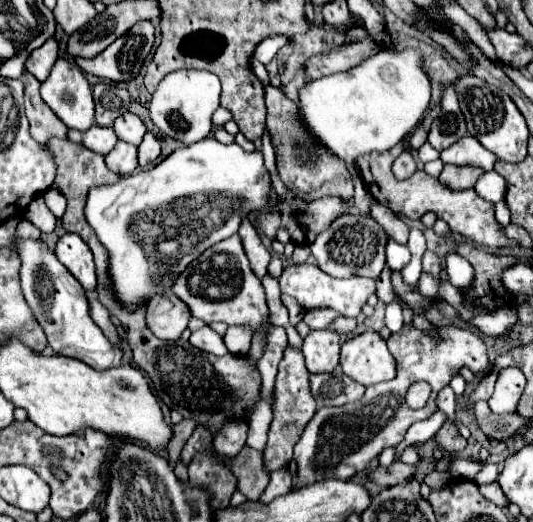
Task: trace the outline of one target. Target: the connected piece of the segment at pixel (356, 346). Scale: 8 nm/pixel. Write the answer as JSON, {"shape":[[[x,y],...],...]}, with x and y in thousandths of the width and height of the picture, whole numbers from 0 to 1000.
{"shape":[[[685,634],[640,661],[640,707],[689,741],[737,726],[741,688],[711,638]]]}

